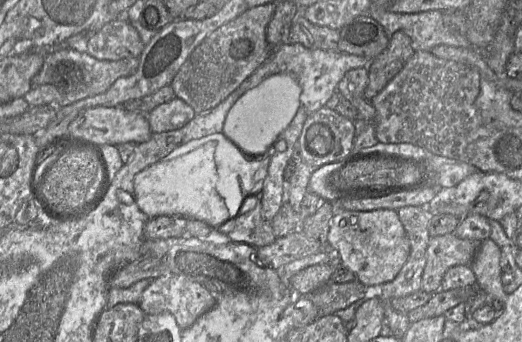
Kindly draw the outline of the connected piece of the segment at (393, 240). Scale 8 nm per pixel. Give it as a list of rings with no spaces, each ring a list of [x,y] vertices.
[[[391,209],[372,211],[345,210],[333,216],[329,243],[339,252],[343,265],[368,287],[392,281],[410,255],[410,241],[398,213]]]

